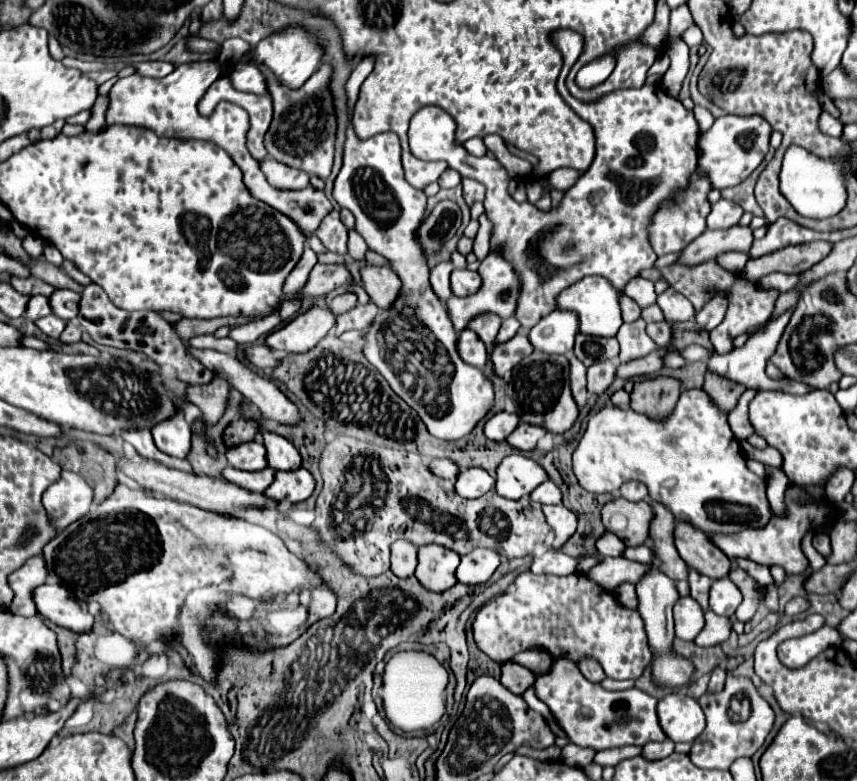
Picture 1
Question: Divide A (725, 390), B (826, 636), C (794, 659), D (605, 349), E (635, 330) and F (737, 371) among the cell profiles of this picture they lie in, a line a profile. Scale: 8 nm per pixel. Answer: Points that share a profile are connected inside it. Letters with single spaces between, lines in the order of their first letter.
A
B C
D
E
F

